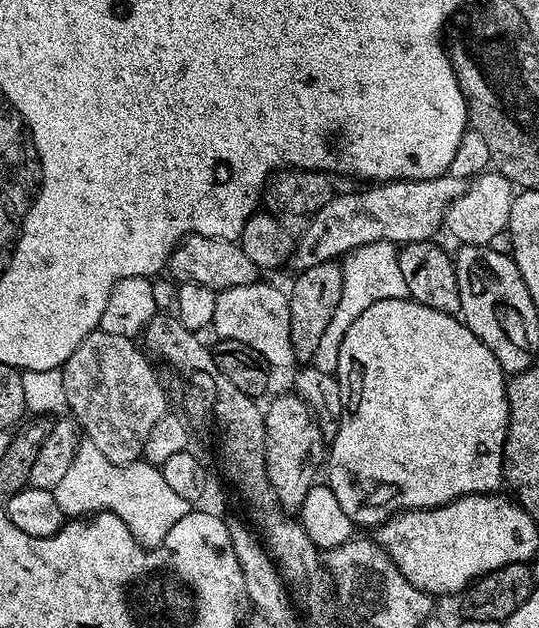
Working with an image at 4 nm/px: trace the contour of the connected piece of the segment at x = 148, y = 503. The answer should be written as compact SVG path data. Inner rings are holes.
M88 438L78 443L75 458L71 466L67 466L67 474L63 474L63 482L59 482L59 486L53 489L52 494L69 518L85 518L98 512L115 514L129 527L131 534L143 548L157 548L165 543L167 534L171 534L171 526L175 526L175 522L179 522L179 518L183 518L191 510L190 500L173 493L171 486L167 486L158 465L144 462L116 464L103 458L103 454L99 454L99 446L92 444Z

